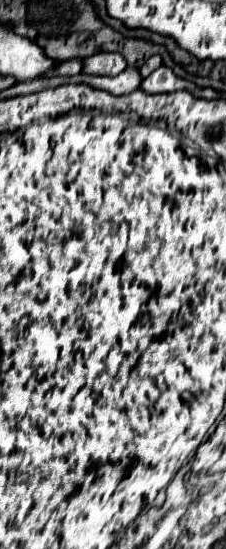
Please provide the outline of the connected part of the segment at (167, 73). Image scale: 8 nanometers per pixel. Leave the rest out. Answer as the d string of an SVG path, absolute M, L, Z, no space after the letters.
M160 65L152 75L148 75L140 87L146 93L172 93L178 89L188 89L190 93L194 93L194 83L174 75L174 71L166 65Z

